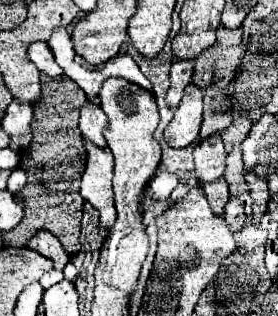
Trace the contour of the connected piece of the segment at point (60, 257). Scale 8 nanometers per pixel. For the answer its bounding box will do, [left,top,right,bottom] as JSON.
[27,230,69,270]

